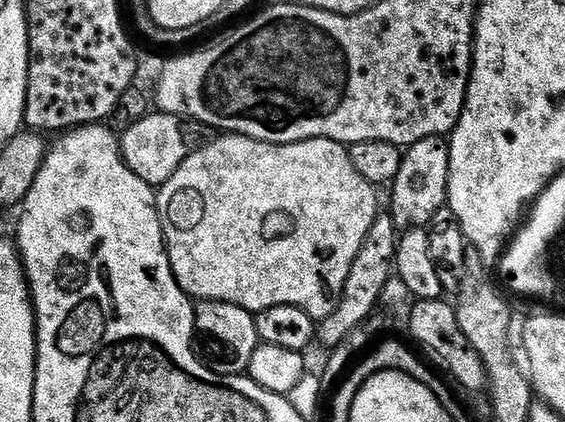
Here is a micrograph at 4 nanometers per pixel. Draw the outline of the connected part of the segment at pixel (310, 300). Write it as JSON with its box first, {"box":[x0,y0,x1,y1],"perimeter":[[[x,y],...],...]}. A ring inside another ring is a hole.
{"box":[156,133,382,320],"perimeter":[[[225,133],[223,136],[217,136],[213,142],[208,142],[199,150],[195,150],[193,154],[182,164],[182,168],[178,168],[178,172],[174,172],[174,176],[170,176],[170,180],[166,180],[166,184],[159,187],[156,196],[156,211],[160,214],[160,223],[164,229],[164,243],[168,249],[170,256],[170,264],[174,276],[178,280],[180,287],[184,289],[184,293],[193,300],[200,302],[225,302],[226,304],[238,304],[238,308],[246,308],[253,312],[259,312],[266,308],[278,308],[279,306],[293,306],[294,308],[302,308],[302,312],[309,314],[314,320],[319,320],[330,316],[330,312],[334,312],[334,308],[338,304],[338,300],[342,296],[342,288],[346,288],[346,276],[350,276],[350,267],[354,265],[354,256],[358,256],[358,248],[362,248],[362,240],[366,240],[366,232],[370,232],[370,224],[374,224],[377,214],[381,213],[382,206],[376,199],[378,194],[377,187],[372,186],[358,173],[358,168],[354,168],[354,160],[350,160],[348,155],[348,146],[343,142],[335,142],[334,140],[326,140],[325,138],[315,138],[314,140],[302,140],[294,144],[270,144],[262,140],[254,140],[247,138],[241,134]]]}

